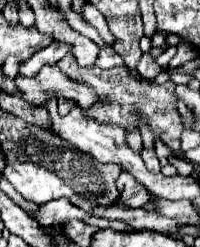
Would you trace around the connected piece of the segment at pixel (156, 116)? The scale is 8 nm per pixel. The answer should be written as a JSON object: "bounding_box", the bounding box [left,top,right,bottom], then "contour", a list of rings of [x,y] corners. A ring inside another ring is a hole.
{"bounding_box":[57,54,183,150],"contour":[[[67,54],[59,64],[57,64],[69,78],[85,82],[87,86],[91,86],[97,94],[107,96],[109,104],[95,104],[89,110],[85,110],[85,114],[93,120],[99,122],[113,122],[121,128],[125,126],[137,126],[137,118],[131,112],[131,106],[137,106],[141,110],[141,114],[149,120],[151,130],[173,150],[179,150],[181,144],[181,132],[183,132],[183,124],[181,124],[181,116],[177,112],[177,96],[175,96],[175,84],[169,80],[165,84],[149,84],[149,82],[139,82],[131,76],[131,72],[125,66],[119,68],[111,68],[111,70],[101,70],[97,66],[91,68],[81,68],[77,64],[77,60]]]}

